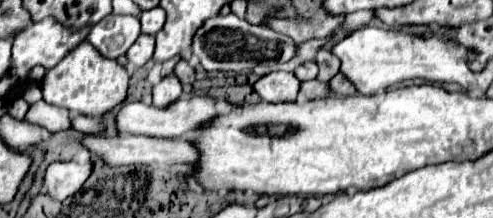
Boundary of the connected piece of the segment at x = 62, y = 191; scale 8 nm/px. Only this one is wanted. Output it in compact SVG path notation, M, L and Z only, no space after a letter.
M74 160L54 162L46 170L44 186L48 188L50 196L54 196L56 200L66 200L68 196L72 196L82 188L90 172L92 172L92 162L86 164L78 164Z

